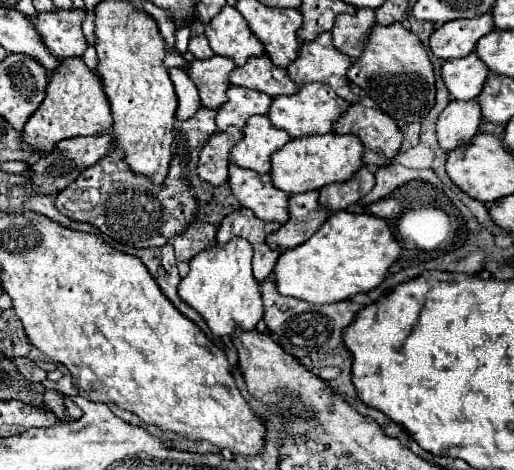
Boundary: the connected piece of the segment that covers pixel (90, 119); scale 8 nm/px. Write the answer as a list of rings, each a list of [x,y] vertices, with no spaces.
[[[65,58],[61,66],[51,74],[47,96],[39,110],[27,120],[21,138],[37,154],[49,154],[57,142],[77,136],[101,136],[113,126],[109,114],[109,100],[101,94],[101,80],[85,66],[83,58]]]

